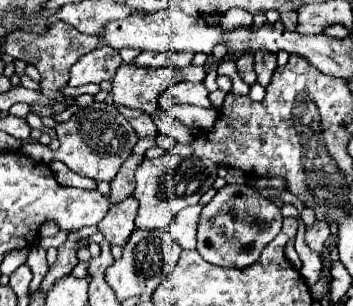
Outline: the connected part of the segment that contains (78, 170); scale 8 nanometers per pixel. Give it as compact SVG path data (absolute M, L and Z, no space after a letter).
M95 102L79 110L67 122L57 124L55 132L61 146L53 152L53 160L63 162L75 174L93 178L95 182L111 182L139 140L127 118L123 118L115 106L105 102Z

